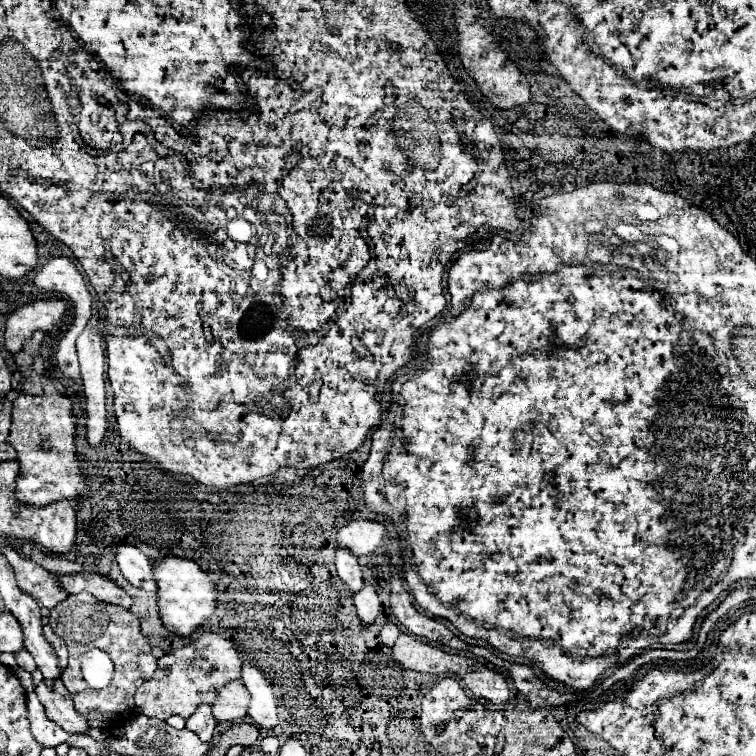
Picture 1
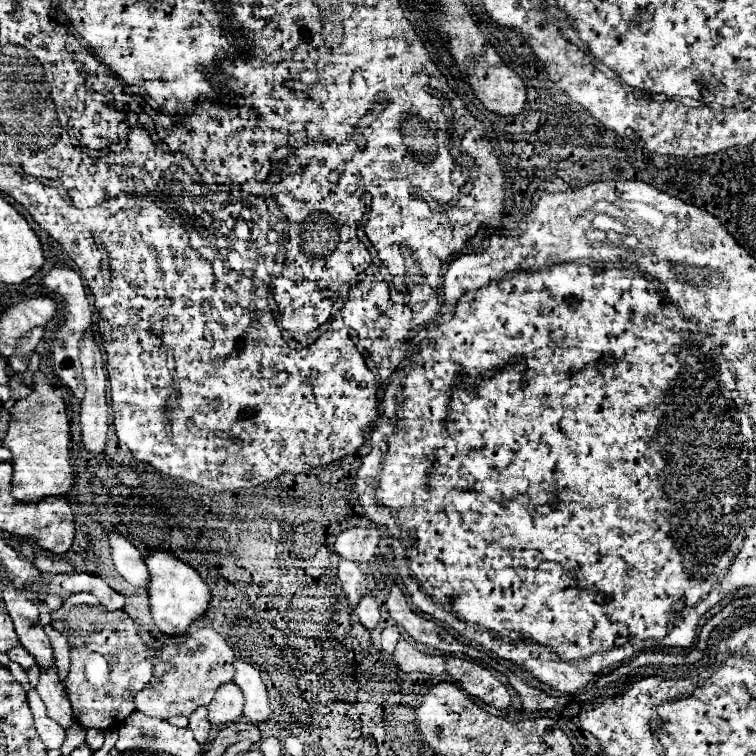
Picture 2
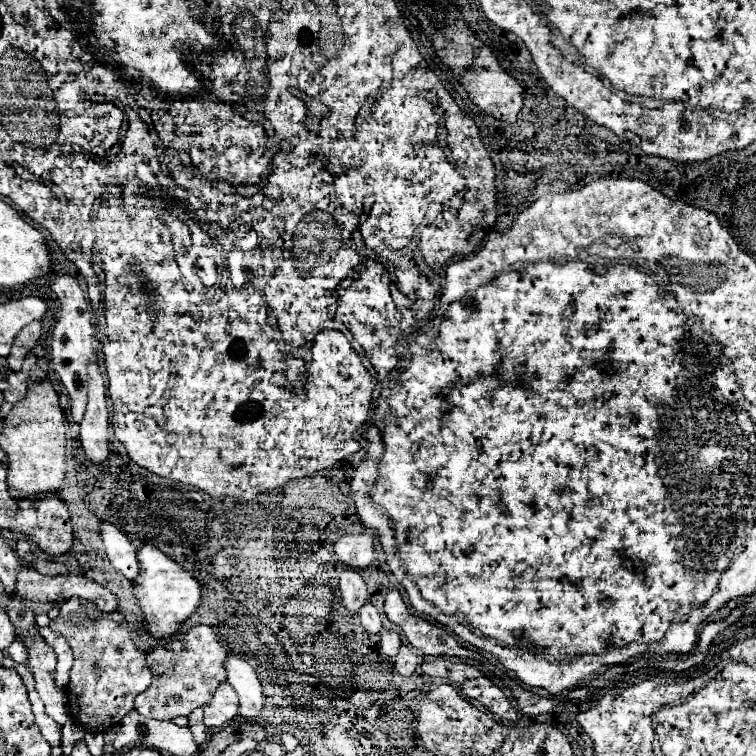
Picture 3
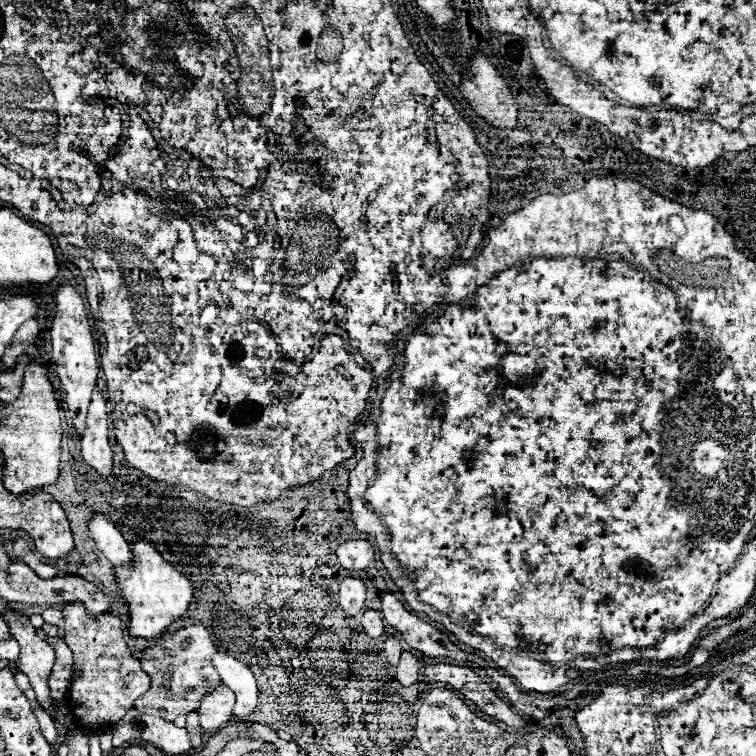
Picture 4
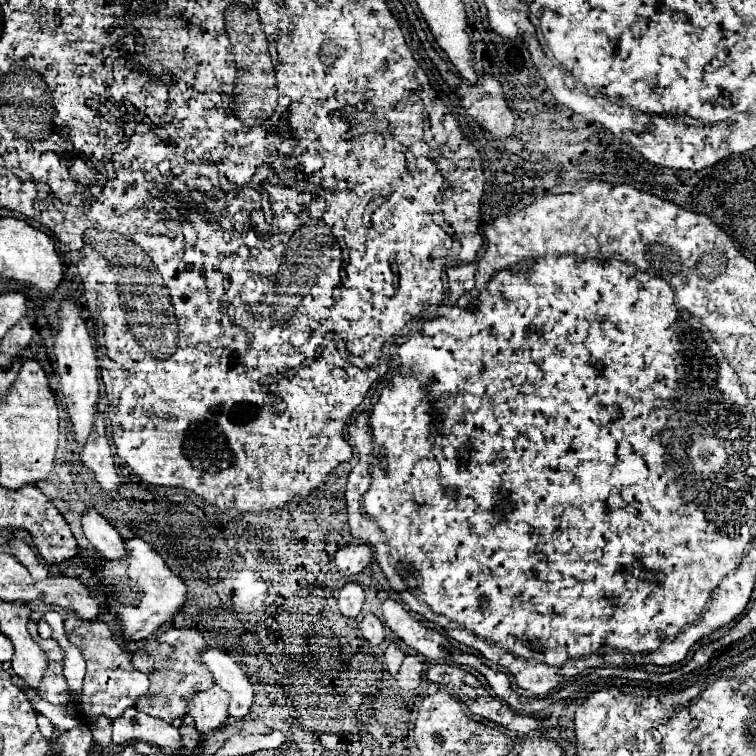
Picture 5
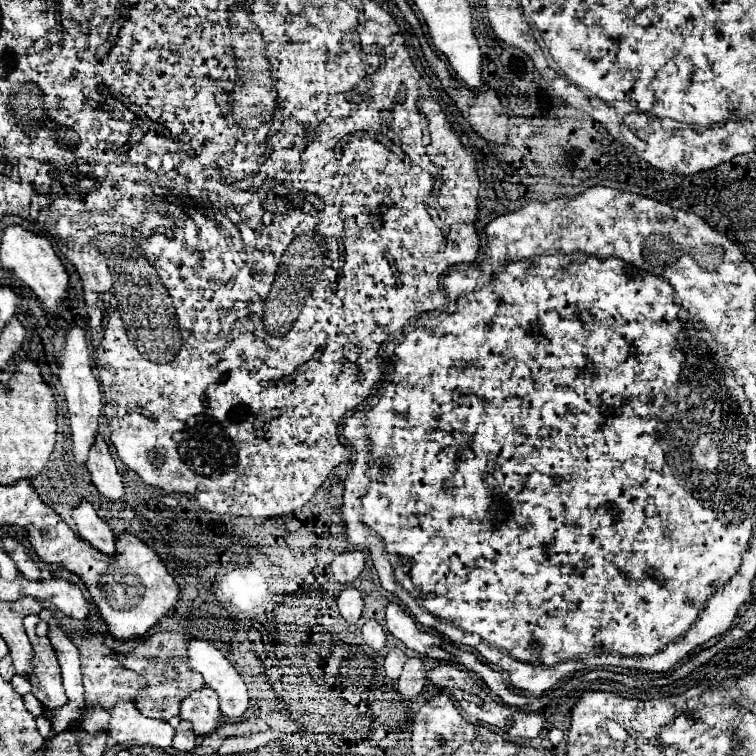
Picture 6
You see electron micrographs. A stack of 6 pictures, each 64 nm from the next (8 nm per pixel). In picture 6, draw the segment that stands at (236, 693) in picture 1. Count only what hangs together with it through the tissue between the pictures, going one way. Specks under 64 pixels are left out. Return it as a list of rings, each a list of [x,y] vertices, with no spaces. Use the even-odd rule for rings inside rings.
[[[202,688],[202,690],[192,692],[180,708],[180,718],[190,720],[196,734],[214,732],[222,720],[220,698],[218,698],[216,690]]]

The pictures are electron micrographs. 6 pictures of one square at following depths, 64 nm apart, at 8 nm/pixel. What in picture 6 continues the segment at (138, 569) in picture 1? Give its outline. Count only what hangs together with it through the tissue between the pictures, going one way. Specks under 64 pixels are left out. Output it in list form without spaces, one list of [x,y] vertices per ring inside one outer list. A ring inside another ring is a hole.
[[[80,502],[80,506],[72,514],[76,528],[80,536],[90,542],[96,550],[100,550],[106,556],[116,554],[116,534],[110,530],[110,526],[96,514],[90,502]]]

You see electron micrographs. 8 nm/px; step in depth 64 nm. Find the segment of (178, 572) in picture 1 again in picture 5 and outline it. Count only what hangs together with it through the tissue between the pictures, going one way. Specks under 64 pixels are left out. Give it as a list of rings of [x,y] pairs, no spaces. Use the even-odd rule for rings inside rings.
[[[142,538],[126,540],[128,556],[124,560],[104,560],[102,566],[102,590],[108,594],[108,604],[118,614],[124,638],[144,640],[154,636],[166,622],[170,622],[186,602],[186,584],[178,578],[160,554]]]

